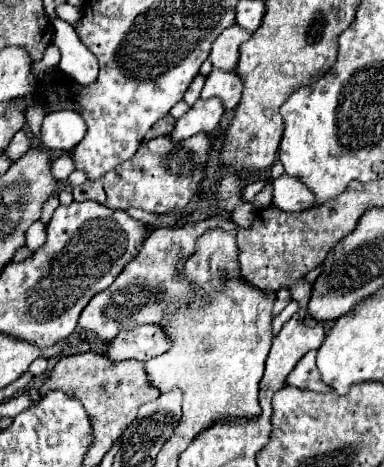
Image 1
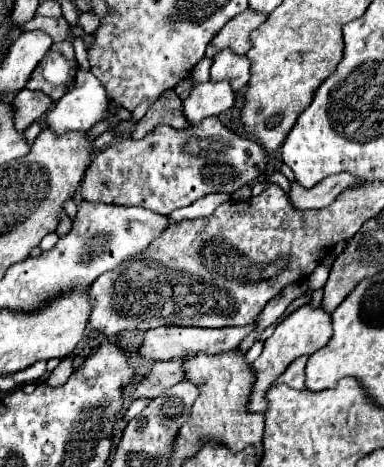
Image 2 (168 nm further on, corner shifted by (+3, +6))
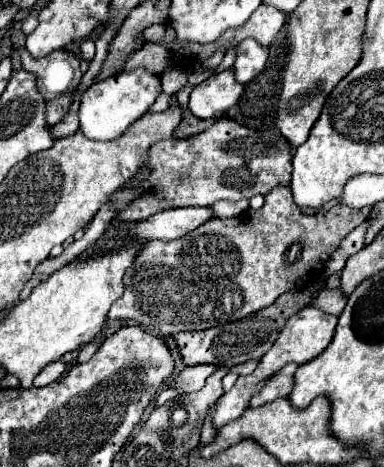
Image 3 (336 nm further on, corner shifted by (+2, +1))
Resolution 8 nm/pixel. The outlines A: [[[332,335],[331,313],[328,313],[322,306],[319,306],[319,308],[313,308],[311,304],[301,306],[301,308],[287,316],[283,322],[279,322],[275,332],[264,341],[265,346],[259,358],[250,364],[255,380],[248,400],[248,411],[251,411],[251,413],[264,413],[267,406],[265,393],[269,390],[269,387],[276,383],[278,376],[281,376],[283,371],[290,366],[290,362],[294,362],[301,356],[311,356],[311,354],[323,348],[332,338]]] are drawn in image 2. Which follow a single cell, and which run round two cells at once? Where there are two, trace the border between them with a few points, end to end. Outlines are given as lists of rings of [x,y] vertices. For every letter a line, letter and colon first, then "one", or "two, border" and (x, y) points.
A: one

